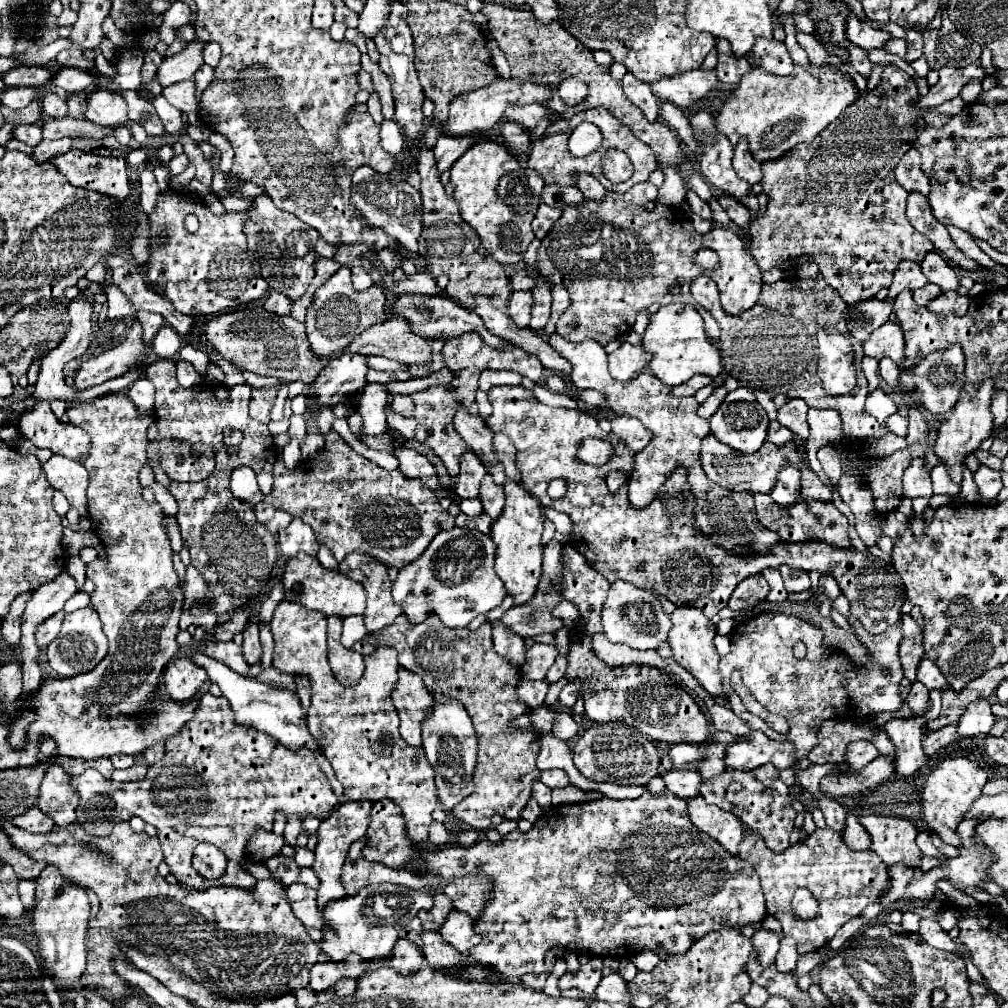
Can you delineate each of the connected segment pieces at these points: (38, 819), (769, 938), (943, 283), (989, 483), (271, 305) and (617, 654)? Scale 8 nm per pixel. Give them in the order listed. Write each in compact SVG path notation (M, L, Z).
M38 807L28 809L24 815L16 817L12 823L30 833L50 833L54 829L54 821L50 821L50 817L46 817Z
M754 925L756 933L752 937L752 945L754 945L754 951L758 953L758 959L762 965L770 965L774 963L774 957L776 957L776 951L778 951L778 945L780 945L780 937L768 929L764 929L762 925Z
M936 251L928 253L924 257L924 261L920 263L920 267L922 267L924 275L928 277L928 281L940 285L944 291L954 291L960 287L960 279L958 279L956 271L948 265L948 261L940 253L936 253Z
M980 467L976 473L974 473L974 481L980 489L980 495L984 499L994 499L1000 489L1002 489L1002 479L1000 479L1000 473L998 471L992 471L988 467Z
M270 291L270 295L266 297L264 309L276 315L290 315L290 299L286 299L282 293L278 291Z
M594 635L594 651L608 665L626 665L626 663L656 665L656 651L634 651L628 645L610 643L604 635Z

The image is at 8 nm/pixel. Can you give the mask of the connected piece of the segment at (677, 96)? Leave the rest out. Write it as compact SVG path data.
M702 69L650 83L656 97L666 99L678 107L690 107L702 101L710 91L716 89L716 85L718 85L716 71L702 71Z

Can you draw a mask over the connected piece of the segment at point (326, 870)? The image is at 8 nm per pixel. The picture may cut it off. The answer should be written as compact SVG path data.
M344 801L340 803L340 807L320 823L320 829L318 829L318 845L316 845L316 863L314 863L314 871L320 879L320 887L318 887L318 909L322 911L330 901L338 901L338 899L344 899L348 897L346 889L342 887L342 879L340 879L340 873L342 873L342 865L346 861L346 853L348 853L348 847L358 841L362 835L366 835L366 829L368 829L368 823L370 823L370 809L372 809L372 803L374 801Z

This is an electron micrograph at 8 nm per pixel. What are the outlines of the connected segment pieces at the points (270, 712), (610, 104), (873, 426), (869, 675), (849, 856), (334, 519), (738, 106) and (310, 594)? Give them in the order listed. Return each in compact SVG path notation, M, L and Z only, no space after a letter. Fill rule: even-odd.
M194 653L192 659L196 661L196 665L206 669L212 683L218 683L218 687L222 689L222 695L230 701L230 707L232 707L238 723L272 735L288 749L318 751L318 743L314 741L312 733L306 727L306 711L302 709L302 703L296 693L286 691L286 689L272 689L270 685L260 683L252 677L242 677L242 675L234 673L232 669L228 669L224 663L214 661L204 653Z
M486 3L482 13L488 17L490 35L498 41L500 49L506 55L506 61L508 61L508 65L512 69L512 77L538 81L538 83L548 83L552 87L552 91L554 91L550 107L554 111L558 111L564 119L570 119L576 111L594 109L594 107L606 107L606 109L610 109L610 113L614 113L618 117L618 121L622 121L626 127L630 127L632 133L640 141L644 141L648 147L652 147L652 151L658 155L658 161L662 165L674 165L674 167L678 165L678 161L682 159L682 149L680 149L680 141L678 141L676 133L670 127L666 127L664 123L660 123L660 121L656 121L656 123L646 121L646 117L642 117L642 111L636 105L630 105L628 97L624 97L622 83L614 81L610 77L610 69L598 65L594 61L592 49L586 49L578 39L574 39L566 31L564 25L560 25L558 21L554 21L550 25L542 25L530 11L508 9L508 7L498 5L498 3ZM566 77L578 77L590 89L590 93L584 99L584 103L580 103L578 107L572 107L572 109L566 109L566 105L558 97L558 85Z
M700 275L692 281L690 287L692 297L698 301L700 307L710 311L710 315L718 321L722 333L720 333L720 353L722 353L722 365L724 373L730 377L736 377L742 387L748 389L760 389L768 391L772 395L784 393L794 397L802 397L810 407L818 409L836 409L842 417L844 415L856 415L856 419L846 421L848 435L860 435L854 439L866 439L866 437L884 437L888 433L886 427L882 427L872 415L864 411L864 401L868 391L864 373L860 365L856 363L858 373L858 385L854 393L846 395L828 395L820 383L820 377L816 375L816 357L818 355L806 355L806 337L816 337L820 323L840 321L840 315L846 309L846 303L830 289L822 275L816 279L788 279L788 281L776 281L772 285L764 285L758 305L754 309L748 309L740 317L730 317L722 311L718 303L716 283L708 275ZM808 293L808 295L806 295ZM858 401L858 407L856 407ZM854 427L854 429L852 429Z
M760 613L734 627L730 635L730 653L720 659L720 675L726 685L724 689L728 693L728 707L750 729L760 729L772 739L792 741L796 763L806 759L808 753L818 745L818 731L824 721L872 719L882 711L898 711L904 703L904 697L900 695L900 679L904 677L904 671L898 659L902 629L894 625L884 633L872 635L862 629L862 623L854 615L848 615L848 623L858 641L868 649L868 661L864 665L856 665L844 651L826 645L820 627L782 613ZM796 641L802 641L808 647L808 655L802 661L792 655ZM734 669L740 671L742 683L752 691L758 703L762 703L770 713L786 717L790 731L784 737L770 729L760 717L746 711L738 693L730 685L730 673Z
M828 827L816 829L806 843L788 847L782 853L770 851L758 835L746 835L740 857L754 865L768 913L778 917L784 935L796 939L798 953L810 953L824 947L846 921L860 915L868 905L878 903L880 893L890 885L886 865L882 865L882 859L874 851L850 851L842 837ZM798 887L808 887L818 901L818 915L810 921L800 921L792 913L790 901Z
M336 431L324 437L324 451L316 459L300 463L294 471L286 469L282 459L276 461L274 485L266 501L308 523L316 539L328 545L338 561L352 551L362 551L386 567L402 569L422 555L434 535L454 527L454 517L442 509L436 495L422 481L410 481L398 469L386 471L378 467L358 455ZM320 477L350 477L350 481L336 483Z
M796 65L796 73L780 77L752 69L742 77L736 89L728 95L718 111L714 125L718 133L730 139L732 145L740 137L748 139L748 149L758 163L776 161L800 143L810 143L822 129L826 129L848 105L860 97L856 85L842 73L832 73L828 65L820 67L820 77L810 75L808 69Z
M298 553L298 557L292 557L286 563L286 577L282 577L282 583L286 587L286 599L298 601L308 609L316 609L324 615L362 615L366 609L366 591L356 581L350 581L350 577L342 575L340 571L324 569L316 557L310 557L306 553Z

